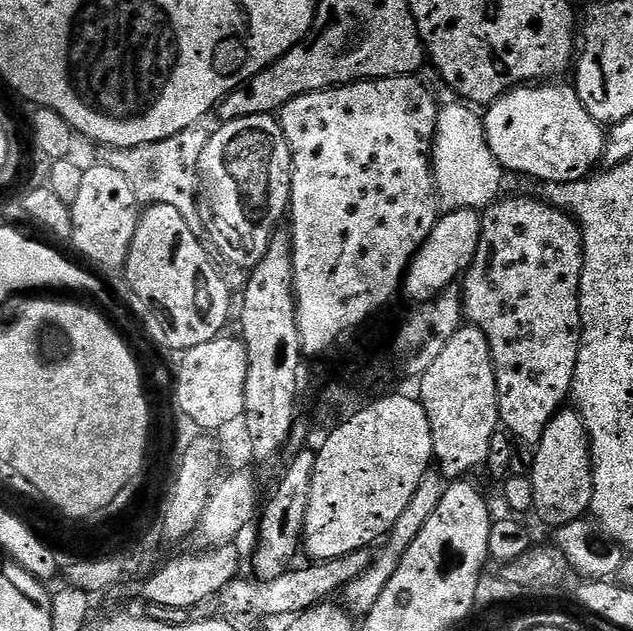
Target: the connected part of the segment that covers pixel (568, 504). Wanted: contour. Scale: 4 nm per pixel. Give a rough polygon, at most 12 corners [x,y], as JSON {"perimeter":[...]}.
{"perimeter":[[581,413],[548,423],[529,478],[551,527],[590,513],[594,457]]}

